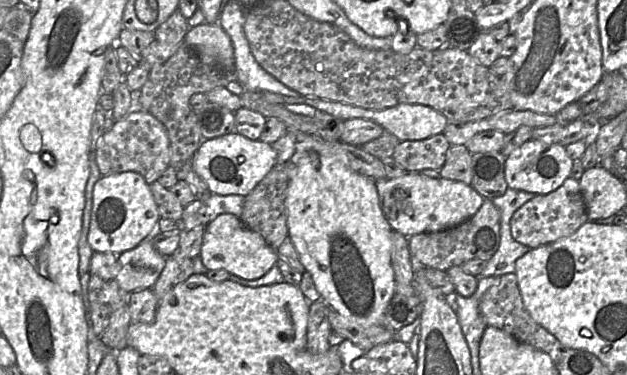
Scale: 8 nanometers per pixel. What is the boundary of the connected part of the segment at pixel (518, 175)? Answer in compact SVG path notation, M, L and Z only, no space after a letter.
M530 139L515 149L505 160L505 179L511 189L529 193L548 194L558 189L570 177L573 160L560 143L546 144Z

